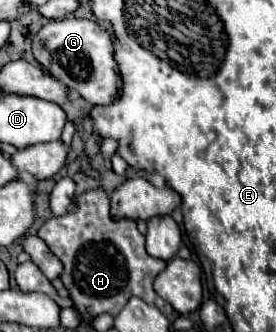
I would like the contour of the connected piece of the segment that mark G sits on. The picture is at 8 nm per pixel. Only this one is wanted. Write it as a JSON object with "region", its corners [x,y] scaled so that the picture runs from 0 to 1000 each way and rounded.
{"region":[[[246,48],[232,60],[181,60],[116,120],[123,175],[246,265],[290,277],[290,289],[348,319],[406,313],[442,271],[428,187],[413,175],[406,108],[377,78],[341,60],[297,60]]]}

